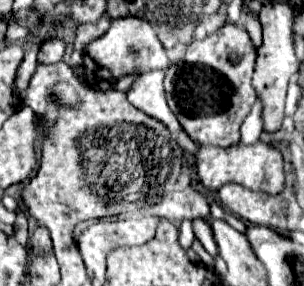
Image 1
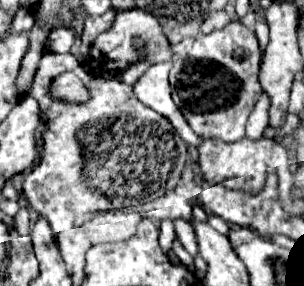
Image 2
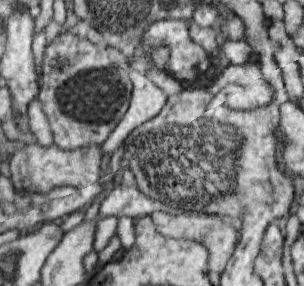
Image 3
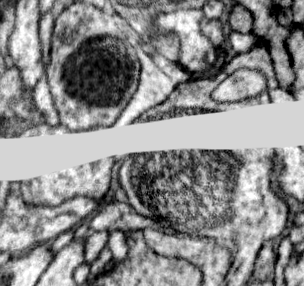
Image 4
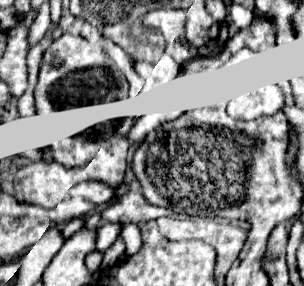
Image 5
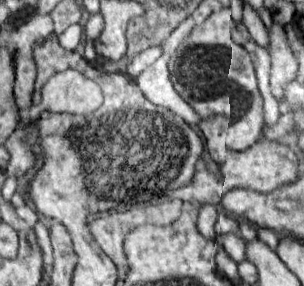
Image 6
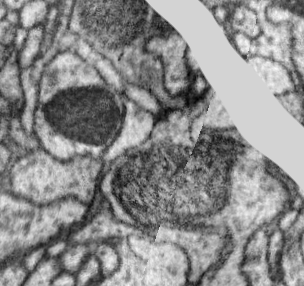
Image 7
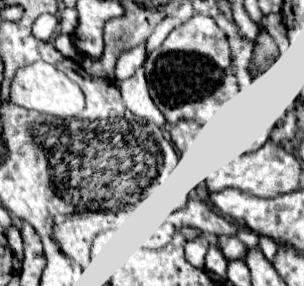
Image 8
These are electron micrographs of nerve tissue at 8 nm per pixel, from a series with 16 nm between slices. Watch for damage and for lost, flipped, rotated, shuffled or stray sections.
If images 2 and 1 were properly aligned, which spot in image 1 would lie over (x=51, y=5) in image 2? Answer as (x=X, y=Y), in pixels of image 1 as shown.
(x=44, y=14)

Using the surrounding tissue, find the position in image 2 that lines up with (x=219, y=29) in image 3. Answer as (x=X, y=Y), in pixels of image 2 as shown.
(x=82, y=17)

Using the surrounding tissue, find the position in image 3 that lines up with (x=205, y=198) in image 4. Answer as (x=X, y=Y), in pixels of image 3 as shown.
(x=213, y=175)

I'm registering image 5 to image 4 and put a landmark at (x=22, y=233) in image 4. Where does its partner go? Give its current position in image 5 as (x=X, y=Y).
(x=15, y=235)

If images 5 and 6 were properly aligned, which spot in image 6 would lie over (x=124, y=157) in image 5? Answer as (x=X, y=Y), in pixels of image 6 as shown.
(x=207, y=137)

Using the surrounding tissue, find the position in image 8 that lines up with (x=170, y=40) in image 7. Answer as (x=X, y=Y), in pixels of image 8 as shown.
(x=95, y=2)

